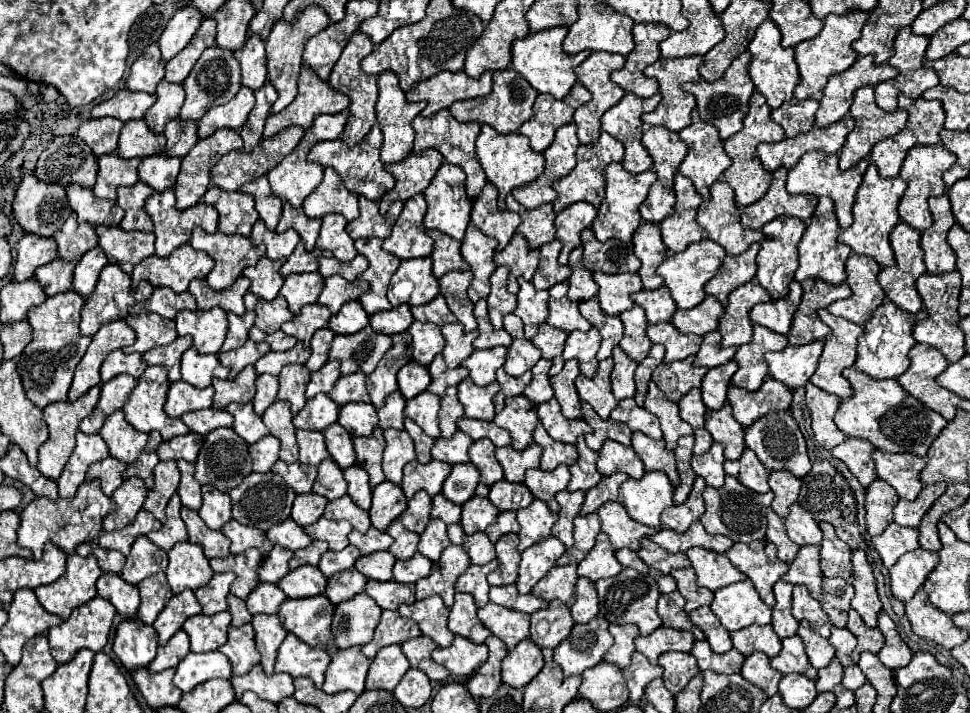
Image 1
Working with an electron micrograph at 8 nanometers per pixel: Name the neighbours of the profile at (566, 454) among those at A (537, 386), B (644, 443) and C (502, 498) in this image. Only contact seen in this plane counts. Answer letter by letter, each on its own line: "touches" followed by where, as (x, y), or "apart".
A: apart
B: apart
C: apart

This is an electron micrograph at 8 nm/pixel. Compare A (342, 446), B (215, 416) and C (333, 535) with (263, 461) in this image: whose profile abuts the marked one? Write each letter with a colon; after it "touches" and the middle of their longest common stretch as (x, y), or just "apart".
A: apart
B: apart
C: apart

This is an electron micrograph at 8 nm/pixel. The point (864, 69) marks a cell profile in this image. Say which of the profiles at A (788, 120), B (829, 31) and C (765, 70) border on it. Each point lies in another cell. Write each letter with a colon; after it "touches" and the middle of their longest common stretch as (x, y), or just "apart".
A: touches (816, 111)
B: touches (835, 74)
C: apart

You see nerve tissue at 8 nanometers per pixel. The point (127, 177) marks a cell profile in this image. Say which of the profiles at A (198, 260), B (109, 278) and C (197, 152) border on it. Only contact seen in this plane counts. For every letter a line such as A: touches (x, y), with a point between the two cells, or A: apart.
A: apart
B: apart
C: apart

